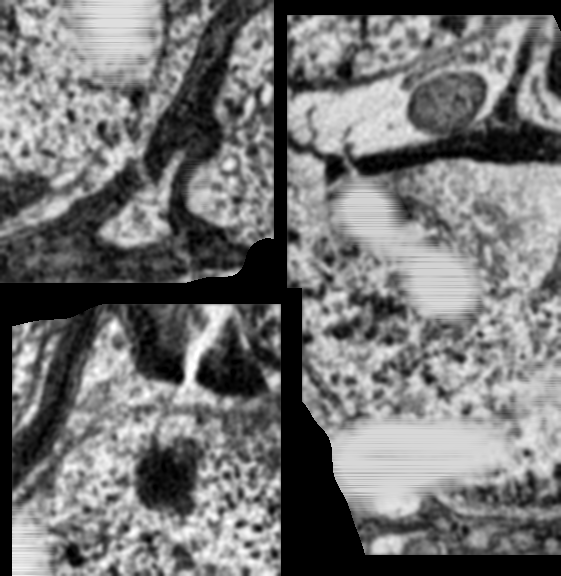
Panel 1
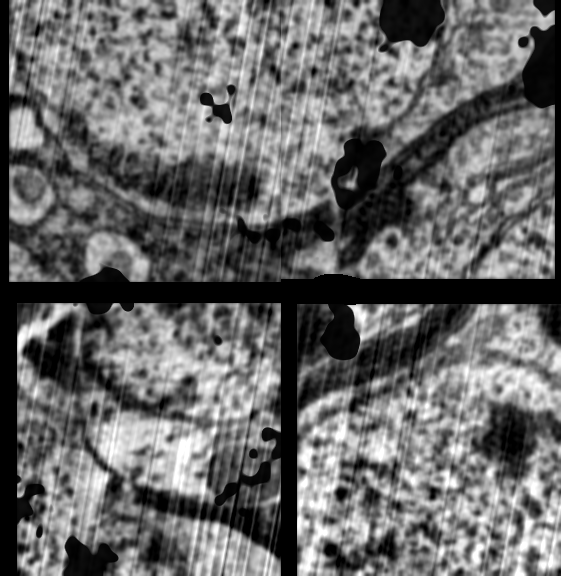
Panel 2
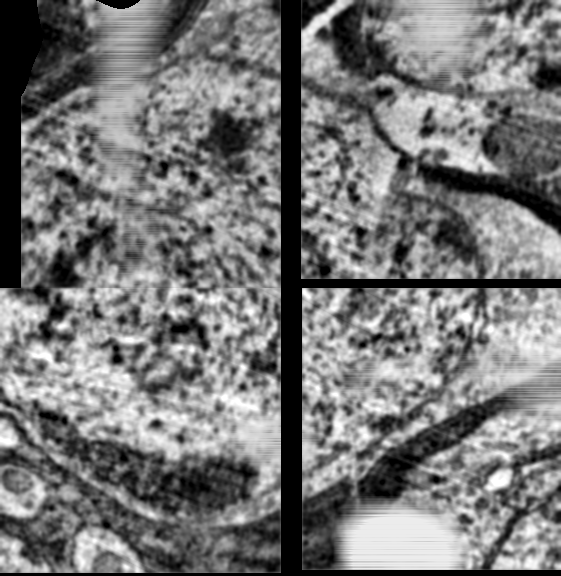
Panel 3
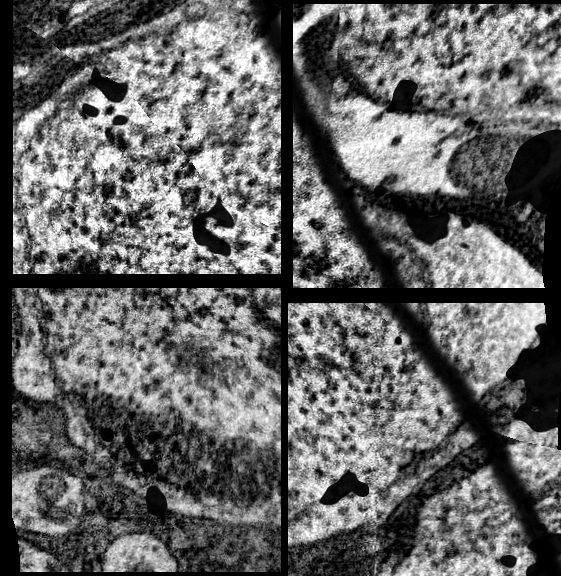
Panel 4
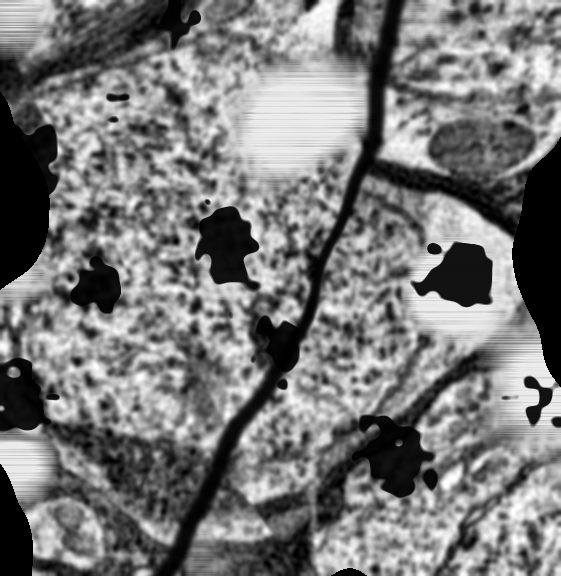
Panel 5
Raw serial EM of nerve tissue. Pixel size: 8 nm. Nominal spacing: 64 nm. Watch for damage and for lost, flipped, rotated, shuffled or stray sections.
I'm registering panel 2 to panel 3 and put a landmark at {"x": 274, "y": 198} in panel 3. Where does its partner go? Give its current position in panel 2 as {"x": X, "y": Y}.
{"x": 548, "y": 506}

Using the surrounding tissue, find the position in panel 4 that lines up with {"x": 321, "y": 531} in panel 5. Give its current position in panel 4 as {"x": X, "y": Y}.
{"x": 384, "y": 569}

